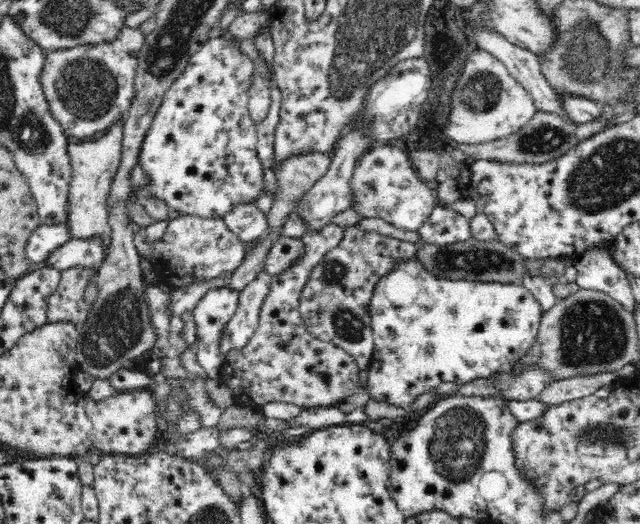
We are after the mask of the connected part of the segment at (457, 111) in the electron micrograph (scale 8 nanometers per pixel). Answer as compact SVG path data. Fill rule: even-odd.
M474 49L467 56L463 74L456 81L452 96L452 110L447 124L447 135L459 144L484 144L503 139L519 131L537 112L529 92L509 73L505 64L488 51Z

